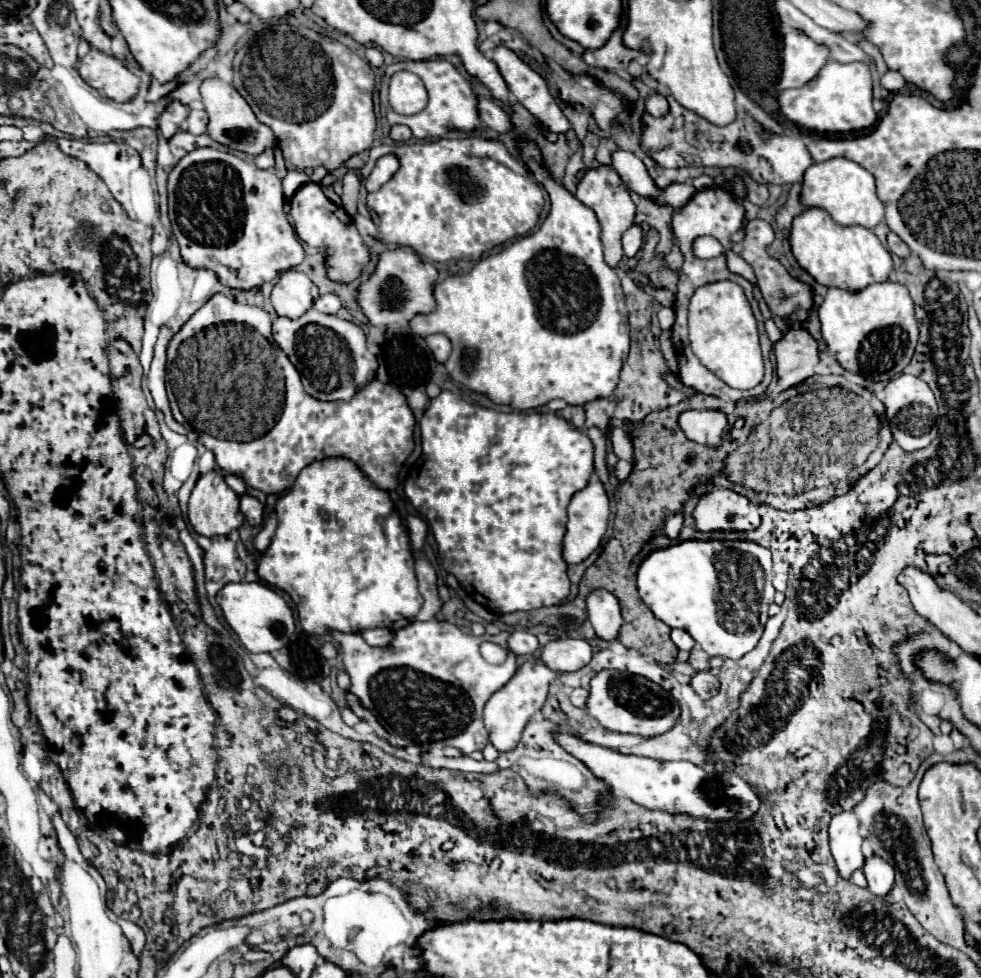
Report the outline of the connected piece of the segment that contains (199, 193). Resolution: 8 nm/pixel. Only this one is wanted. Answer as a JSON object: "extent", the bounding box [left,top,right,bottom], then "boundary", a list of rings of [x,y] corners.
{"extent":[168,148,304,290],"boundary":[[[196,148],[192,150],[188,156],[184,156],[184,160],[180,160],[174,170],[170,172],[168,176],[168,212],[170,212],[170,222],[172,222],[172,232],[180,244],[180,254],[182,254],[182,260],[190,266],[190,268],[206,268],[206,270],[212,270],[218,274],[220,282],[224,282],[228,288],[234,288],[234,290],[252,290],[252,288],[258,288],[262,286],[264,282],[270,282],[274,280],[276,276],[280,276],[282,272],[286,270],[292,270],[296,268],[298,264],[302,264],[304,260],[304,248],[292,228],[292,224],[288,222],[286,214],[284,214],[284,192],[282,192],[282,180],[278,184],[278,176],[270,170],[260,170],[256,168],[252,162],[248,160],[242,160],[234,154],[228,154],[228,152],[220,152],[220,150],[214,150],[214,148]]]}

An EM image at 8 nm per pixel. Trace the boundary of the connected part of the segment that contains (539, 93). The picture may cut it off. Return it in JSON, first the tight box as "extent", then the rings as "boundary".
{"extent":[490,46,570,134],"boundary":[[[504,46],[494,48],[490,60],[498,66],[498,70],[500,70],[506,86],[510,88],[512,96],[514,96],[518,102],[522,102],[524,108],[526,108],[536,120],[540,120],[540,124],[544,124],[546,128],[550,128],[552,132],[558,132],[558,134],[566,134],[566,132],[570,130],[568,118],[562,114],[560,106],[556,104],[556,100],[554,100],[552,94],[548,92],[546,80],[544,80],[538,72],[534,72],[534,70],[532,70],[528,64],[524,64],[512,50],[508,50],[508,48],[504,48]]]}

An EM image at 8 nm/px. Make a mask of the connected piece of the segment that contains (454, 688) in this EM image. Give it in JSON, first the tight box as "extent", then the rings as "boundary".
{"extent":[332,620,516,756],"boundary":[[[444,620],[410,622],[396,632],[396,644],[388,646],[368,646],[360,634],[332,632],[332,638],[340,642],[344,654],[344,668],[350,676],[350,692],[358,696],[358,702],[368,708],[388,734],[400,736],[406,744],[422,746],[424,750],[442,750],[446,746],[458,748],[462,756],[474,750],[482,750],[488,744],[488,730],[482,722],[482,708],[486,700],[500,690],[516,672],[516,656],[508,654],[504,664],[488,664],[480,656],[480,642],[496,642],[506,646],[508,632],[496,636],[472,636],[462,632],[458,626]]]}

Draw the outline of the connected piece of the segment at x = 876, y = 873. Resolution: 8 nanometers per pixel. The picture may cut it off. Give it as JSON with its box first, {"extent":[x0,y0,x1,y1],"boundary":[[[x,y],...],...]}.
{"extent":[862,856,894,896],"boundary":[[[880,856],[866,858],[862,872],[868,882],[868,890],[876,896],[886,896],[894,886],[894,868]]]}

